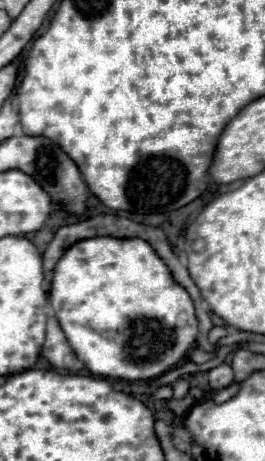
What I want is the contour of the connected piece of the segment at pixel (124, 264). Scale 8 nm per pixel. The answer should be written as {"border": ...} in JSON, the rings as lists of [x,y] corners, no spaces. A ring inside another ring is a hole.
{"border":[[[97,236],[79,240],[55,264],[49,302],[77,358],[95,376],[151,380],[179,364],[199,334],[199,320],[189,292],[175,282],[161,256],[141,238]]]}

